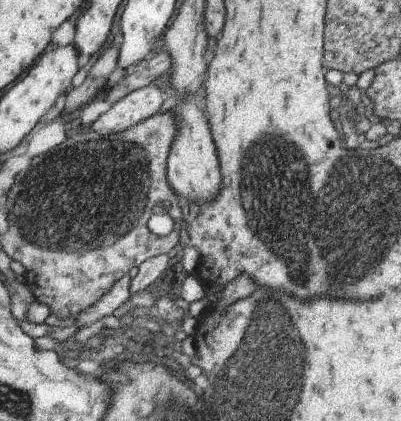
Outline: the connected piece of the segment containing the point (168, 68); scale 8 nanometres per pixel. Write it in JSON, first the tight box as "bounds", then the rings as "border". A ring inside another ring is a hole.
{"bounds":[105,48,176,105],"border":[[[165,48],[164,51],[156,54],[148,62],[141,62],[138,72],[128,78],[122,86],[118,86],[118,90],[114,88],[112,94],[106,96],[105,99],[115,105],[137,89],[150,86],[154,80],[160,78],[166,72],[172,72],[172,68],[176,68],[176,62],[174,62],[170,50]]]}

